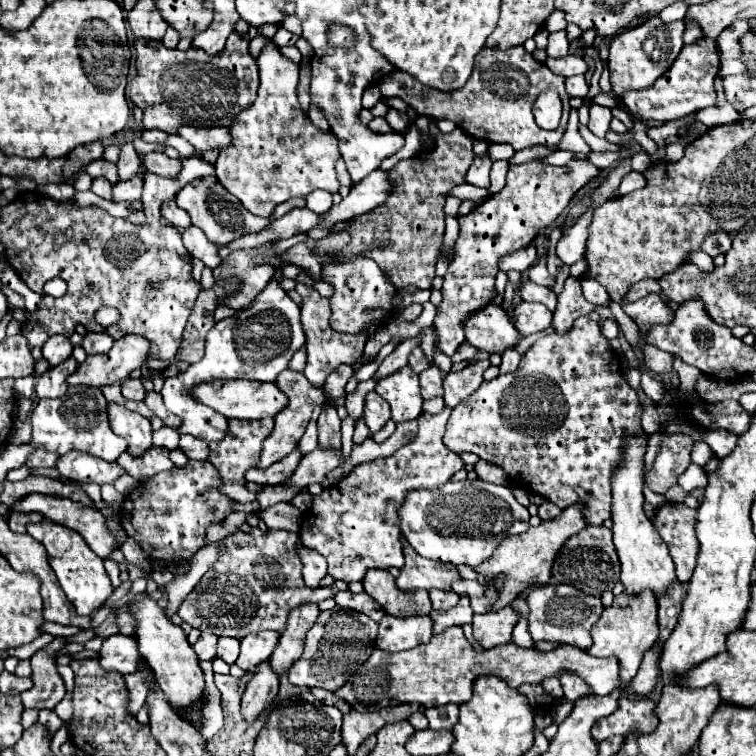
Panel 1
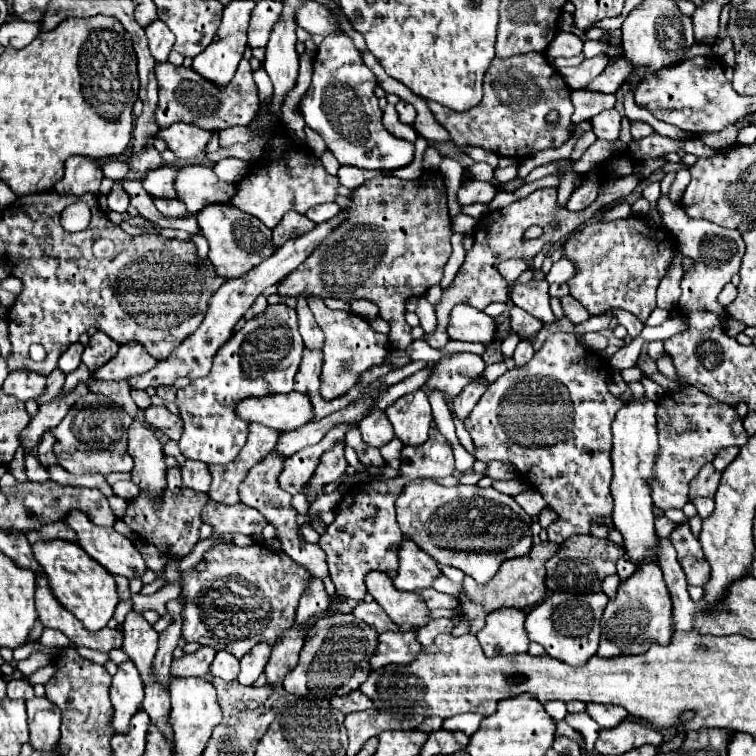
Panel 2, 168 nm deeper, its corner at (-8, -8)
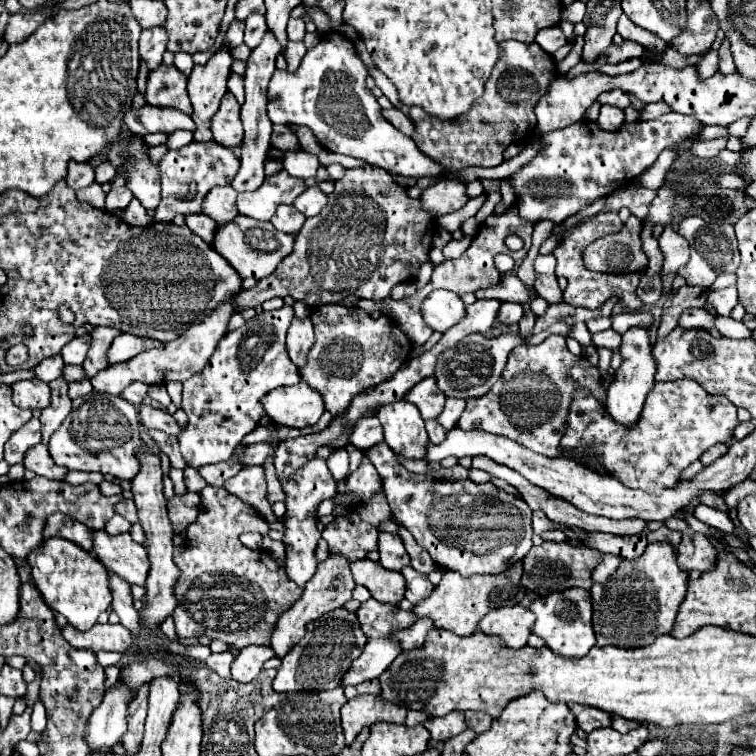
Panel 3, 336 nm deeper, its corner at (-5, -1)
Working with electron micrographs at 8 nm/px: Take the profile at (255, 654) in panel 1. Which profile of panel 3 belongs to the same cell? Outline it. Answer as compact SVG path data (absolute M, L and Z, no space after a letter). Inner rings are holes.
M255 645L255 647L247 647L239 651L239 655L235 657L231 665L231 677L239 683L253 681L259 675L259 671L263 669L263 663L271 659L273 655L275 653L267 645Z

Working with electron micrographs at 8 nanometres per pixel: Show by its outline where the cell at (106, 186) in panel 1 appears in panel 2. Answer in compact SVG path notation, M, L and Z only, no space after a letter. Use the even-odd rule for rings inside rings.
M114 184L112 192L108 194L108 208L116 210L116 212L126 212L130 206L130 196L128 192L122 188L122 184Z

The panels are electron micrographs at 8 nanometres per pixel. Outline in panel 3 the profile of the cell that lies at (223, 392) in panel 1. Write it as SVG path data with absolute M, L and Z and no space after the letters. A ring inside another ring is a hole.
M307 383L279 387L261 399L263 409L275 425L305 429L319 421L325 411L321 395Z

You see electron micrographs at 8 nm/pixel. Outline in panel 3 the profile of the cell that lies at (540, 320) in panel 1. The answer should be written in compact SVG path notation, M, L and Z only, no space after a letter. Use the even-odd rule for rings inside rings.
M503 303L501 309L499 309L499 313L497 313L497 317L505 325L519 323L519 319L523 317L523 307L519 307L519 303Z

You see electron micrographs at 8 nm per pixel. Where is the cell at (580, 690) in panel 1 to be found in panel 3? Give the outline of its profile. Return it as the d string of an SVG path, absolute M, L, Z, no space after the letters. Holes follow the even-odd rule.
M611 713L611 727L613 727L615 731L619 731L619 733L629 733L631 729L635 729L635 727L639 727L639 725L641 725L641 723L635 723L635 721L629 721L629 719L623 719L623 717Z

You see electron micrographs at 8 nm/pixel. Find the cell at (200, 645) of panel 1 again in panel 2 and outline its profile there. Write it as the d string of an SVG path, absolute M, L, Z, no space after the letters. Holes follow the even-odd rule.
M212 646L200 648L194 654L186 654L182 658L176 658L170 666L170 676L174 678L188 678L188 676L206 676L210 670L210 664L216 656L216 650Z

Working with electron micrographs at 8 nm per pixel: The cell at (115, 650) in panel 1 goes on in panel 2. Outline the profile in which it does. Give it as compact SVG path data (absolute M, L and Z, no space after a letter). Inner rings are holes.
M134 662L120 664L110 686L110 700L114 706L110 724L114 734L126 734L126 728L130 728L130 718L138 712L138 708L142 708L142 698L144 686L138 668Z

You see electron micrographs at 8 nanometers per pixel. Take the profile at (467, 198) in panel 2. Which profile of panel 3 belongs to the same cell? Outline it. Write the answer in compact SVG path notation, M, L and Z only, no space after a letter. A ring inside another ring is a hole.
M441 179L423 191L423 195L421 195L423 207L427 207L427 211L431 211L431 215L435 215L435 219L439 219L441 215L457 211L459 207L463 207L469 201L465 189L467 189L467 185L461 181Z

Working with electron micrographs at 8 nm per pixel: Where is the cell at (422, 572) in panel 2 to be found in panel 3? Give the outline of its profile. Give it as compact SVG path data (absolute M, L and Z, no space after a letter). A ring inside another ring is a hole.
M393 533L379 535L379 555L381 555L379 563L389 571L401 571L411 563L401 537Z

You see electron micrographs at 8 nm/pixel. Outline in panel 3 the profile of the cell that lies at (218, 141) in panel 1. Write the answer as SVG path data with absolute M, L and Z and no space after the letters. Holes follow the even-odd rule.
M145 105L141 109L131 109L125 115L125 125L131 133L143 137L147 133L165 133L171 135L177 129L195 131L195 123L189 115L183 115L181 111L163 111L163 107L151 107Z

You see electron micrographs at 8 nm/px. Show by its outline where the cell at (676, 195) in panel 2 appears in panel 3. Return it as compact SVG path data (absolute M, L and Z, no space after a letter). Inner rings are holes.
M667 225L661 233L659 247L663 253L663 273L677 273L689 261L689 243L673 229L673 225Z

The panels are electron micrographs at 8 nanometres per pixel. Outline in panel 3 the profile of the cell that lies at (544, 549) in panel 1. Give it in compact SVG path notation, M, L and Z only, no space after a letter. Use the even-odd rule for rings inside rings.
M513 563L499 575L473 575L473 577L461 577L455 571L445 571L441 583L433 589L433 593L417 603L413 607L413 613L417 617L429 617L435 627L455 631L457 635L471 635L483 615L487 615L491 609L499 609L505 605L515 605L517 595L525 595L527 589L521 585L523 577L523 563Z

